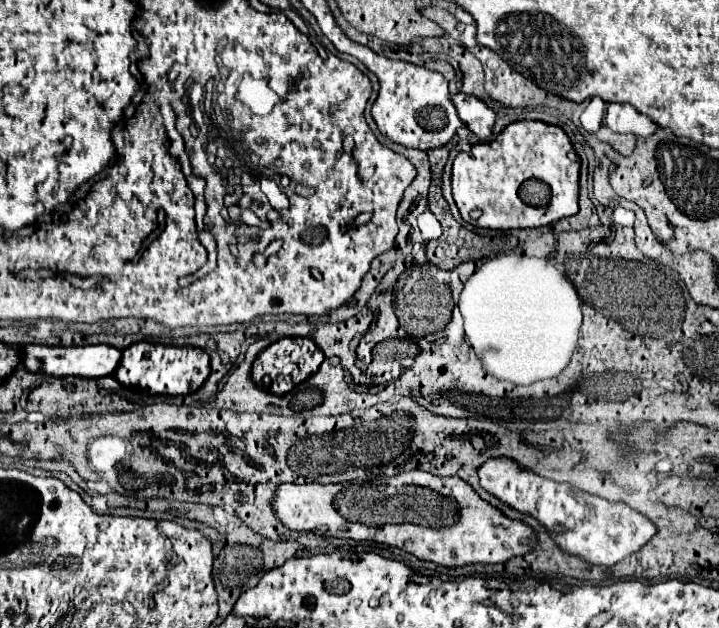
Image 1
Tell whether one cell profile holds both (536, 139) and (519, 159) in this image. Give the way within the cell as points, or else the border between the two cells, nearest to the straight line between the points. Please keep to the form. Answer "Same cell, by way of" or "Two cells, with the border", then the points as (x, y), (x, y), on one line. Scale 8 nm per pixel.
Same cell, by way of (524, 145)

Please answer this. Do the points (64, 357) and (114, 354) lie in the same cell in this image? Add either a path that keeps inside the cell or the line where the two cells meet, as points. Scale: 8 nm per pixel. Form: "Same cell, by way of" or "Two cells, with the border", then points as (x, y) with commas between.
Same cell, by way of (108, 362)

